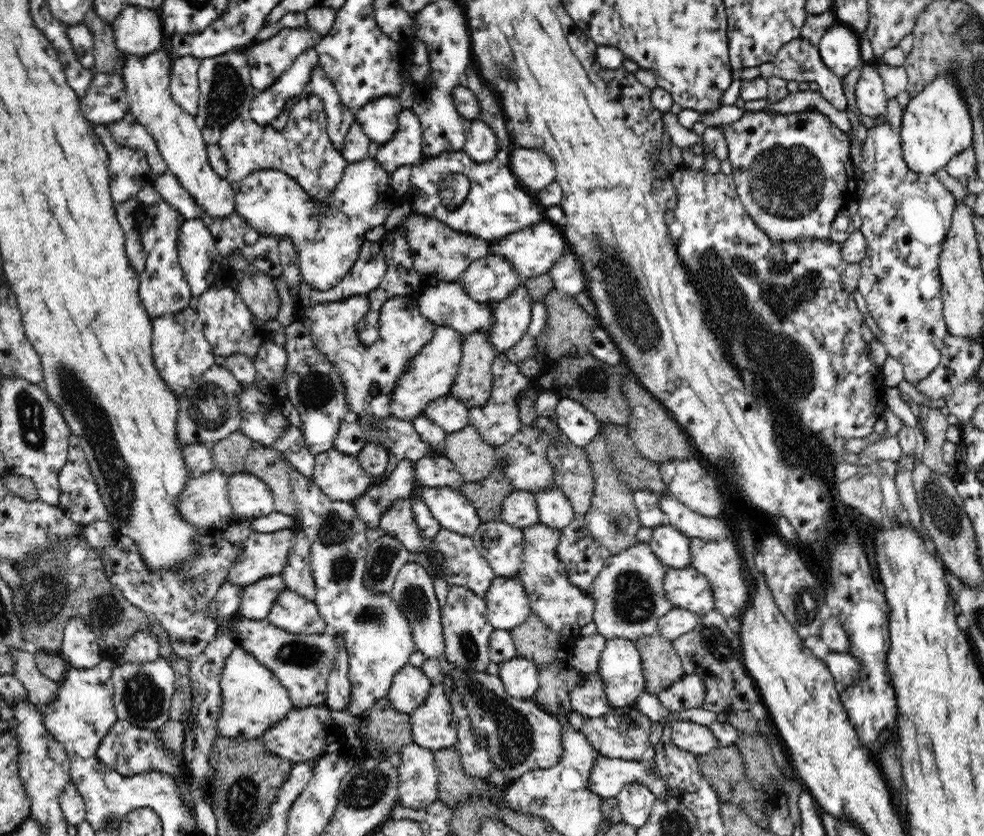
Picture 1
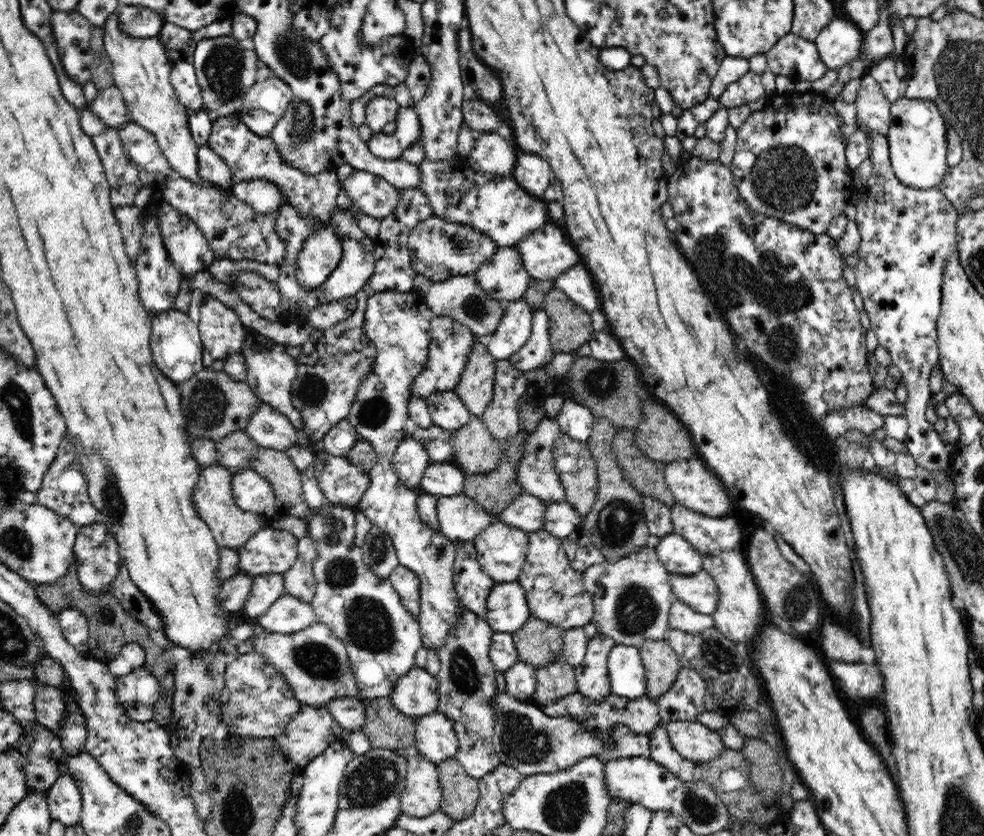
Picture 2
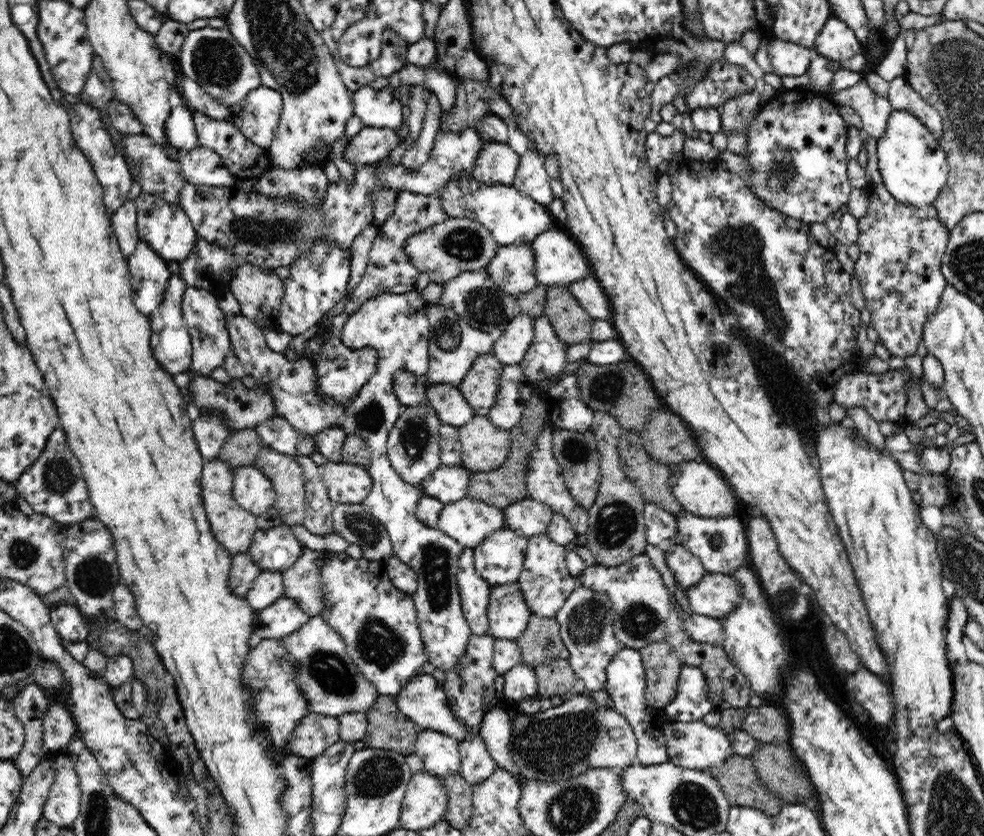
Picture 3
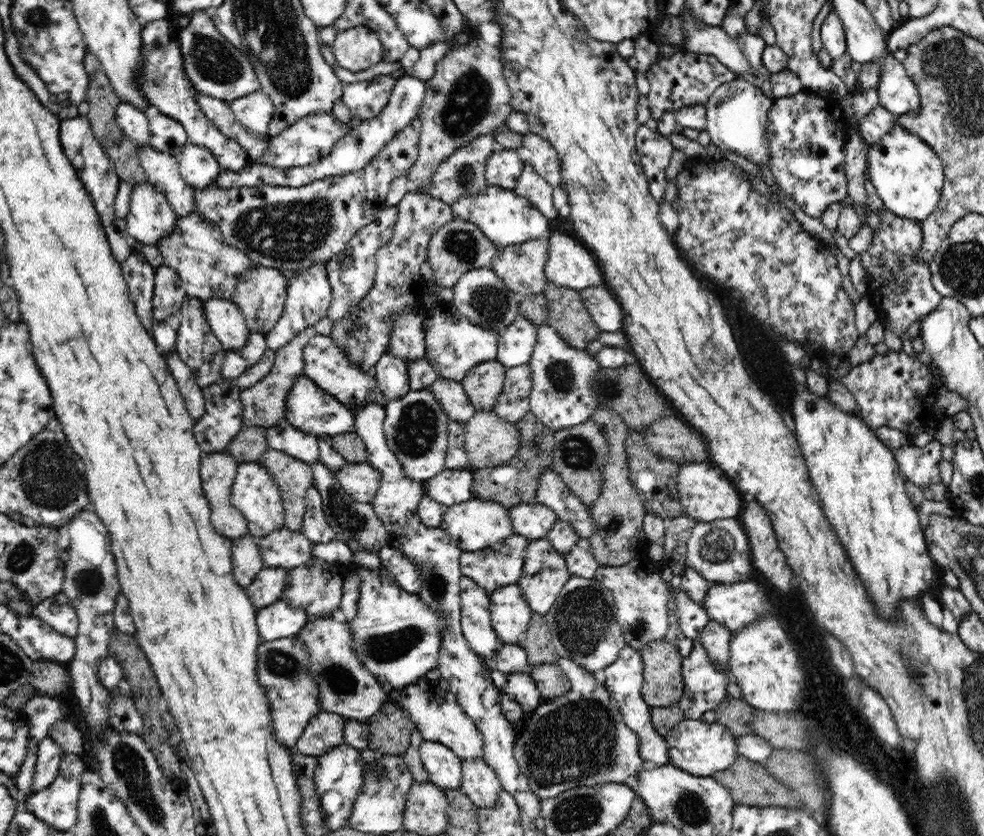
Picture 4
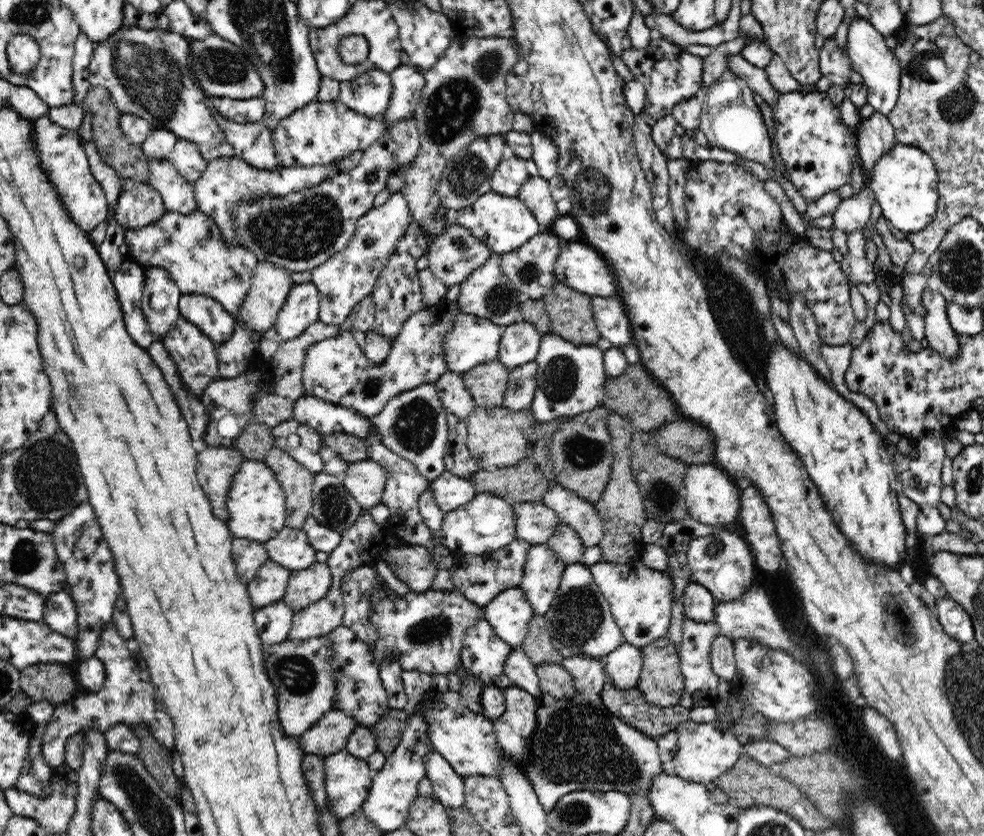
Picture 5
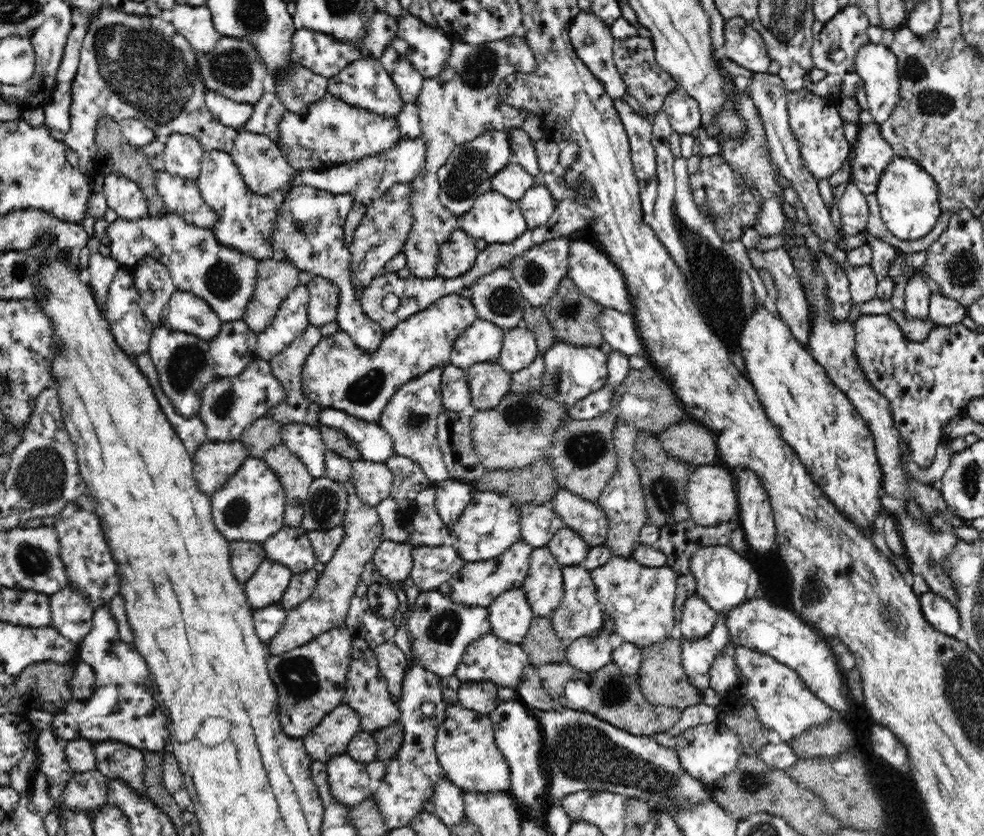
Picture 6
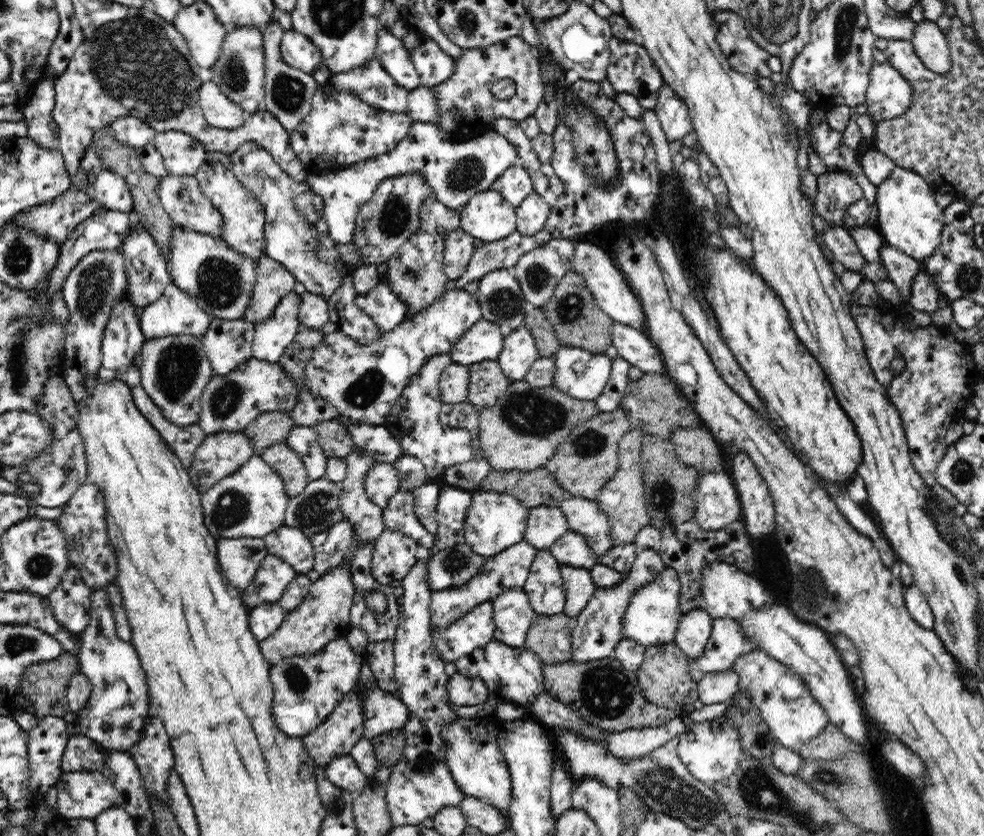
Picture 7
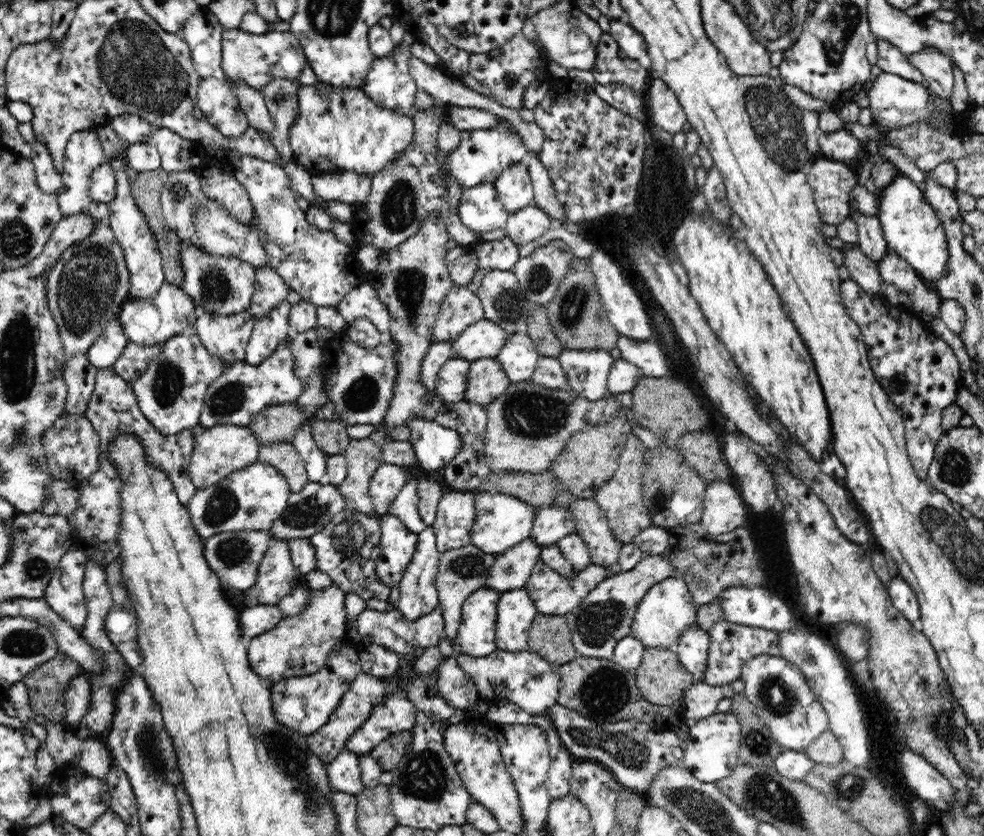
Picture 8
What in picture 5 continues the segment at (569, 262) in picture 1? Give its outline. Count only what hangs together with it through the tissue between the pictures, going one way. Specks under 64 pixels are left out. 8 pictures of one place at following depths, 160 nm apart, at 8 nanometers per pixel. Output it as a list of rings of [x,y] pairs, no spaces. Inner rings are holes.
[[[619,296],[591,297],[591,305],[595,327],[602,338],[609,340],[613,347],[635,346],[631,322]]]

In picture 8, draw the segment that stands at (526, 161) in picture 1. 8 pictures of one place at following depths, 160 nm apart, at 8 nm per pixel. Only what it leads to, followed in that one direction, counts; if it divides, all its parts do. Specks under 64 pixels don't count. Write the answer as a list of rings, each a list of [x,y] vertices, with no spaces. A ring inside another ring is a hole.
[[[530,205],[515,213],[509,213],[506,222],[506,238],[519,246],[524,246],[542,236],[550,228],[552,220],[542,209]]]

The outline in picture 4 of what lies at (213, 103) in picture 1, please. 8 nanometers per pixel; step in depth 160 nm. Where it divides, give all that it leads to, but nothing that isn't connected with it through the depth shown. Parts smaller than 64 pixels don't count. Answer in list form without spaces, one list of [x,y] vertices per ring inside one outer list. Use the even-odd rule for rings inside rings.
[[[196,8],[188,12],[190,22],[175,36],[180,43],[187,77],[200,95],[208,95],[229,103],[261,90],[261,82],[249,57],[228,42],[214,26],[210,10]]]

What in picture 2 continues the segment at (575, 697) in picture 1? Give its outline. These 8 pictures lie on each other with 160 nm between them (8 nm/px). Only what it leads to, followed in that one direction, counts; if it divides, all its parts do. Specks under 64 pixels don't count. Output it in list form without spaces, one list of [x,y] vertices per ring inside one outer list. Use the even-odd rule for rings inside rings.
[[[594,618],[588,623],[596,627],[596,632],[594,636],[587,637],[584,659],[579,666],[574,668],[574,672],[577,690],[582,692],[586,698],[600,702],[611,692],[607,658],[617,644],[597,628]]]

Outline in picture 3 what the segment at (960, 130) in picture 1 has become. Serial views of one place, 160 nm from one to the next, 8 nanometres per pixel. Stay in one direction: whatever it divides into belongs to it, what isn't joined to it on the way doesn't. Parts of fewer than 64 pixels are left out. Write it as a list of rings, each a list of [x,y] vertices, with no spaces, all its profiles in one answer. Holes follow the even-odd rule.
[[[892,111],[886,130],[876,139],[876,158],[882,183],[898,203],[930,206],[946,186],[949,176],[946,153],[926,125],[906,111]]]

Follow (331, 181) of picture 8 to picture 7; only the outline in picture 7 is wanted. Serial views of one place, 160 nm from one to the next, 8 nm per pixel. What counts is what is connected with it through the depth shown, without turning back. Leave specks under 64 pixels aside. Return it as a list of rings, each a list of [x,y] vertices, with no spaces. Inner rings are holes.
[[[414,121],[405,138],[389,153],[347,166],[345,169],[336,172],[329,172],[324,175],[308,174],[305,180],[305,188],[322,197],[322,218],[328,226],[329,237],[335,240],[337,244],[350,244],[354,240],[357,214],[362,207],[366,206],[372,193],[378,188],[382,180],[392,176],[400,176],[406,174],[406,172],[419,172],[428,181],[433,198],[436,198],[450,209],[461,208],[476,192],[491,188],[495,179],[507,168],[517,164],[517,156],[516,146],[492,129],[488,128],[460,139],[453,138],[437,124]]]

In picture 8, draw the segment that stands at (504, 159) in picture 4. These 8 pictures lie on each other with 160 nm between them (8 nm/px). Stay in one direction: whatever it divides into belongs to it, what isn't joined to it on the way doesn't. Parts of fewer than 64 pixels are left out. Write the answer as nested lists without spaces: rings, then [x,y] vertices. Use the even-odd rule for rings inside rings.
[[[523,161],[502,170],[493,183],[499,199],[508,212],[515,213],[534,205],[533,184],[529,168]]]

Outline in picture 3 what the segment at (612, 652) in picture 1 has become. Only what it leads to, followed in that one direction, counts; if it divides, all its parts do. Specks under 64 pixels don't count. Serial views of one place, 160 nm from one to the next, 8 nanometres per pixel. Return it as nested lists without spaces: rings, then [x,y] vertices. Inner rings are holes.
[[[622,646],[608,663],[604,686],[608,698],[611,700],[611,708],[624,716],[635,732],[639,764],[650,766],[668,762],[669,752],[663,735],[662,723],[652,713],[651,707],[645,699],[645,680],[645,668],[639,649]]]

